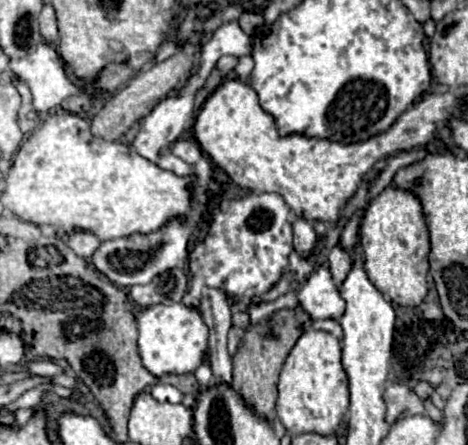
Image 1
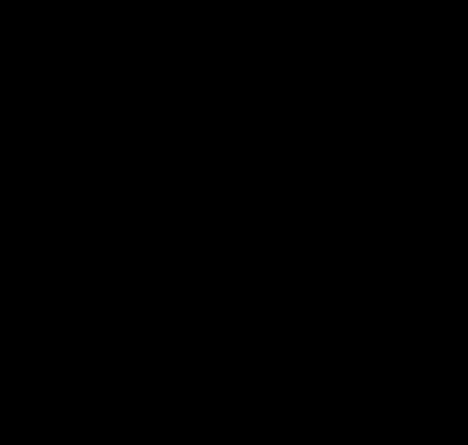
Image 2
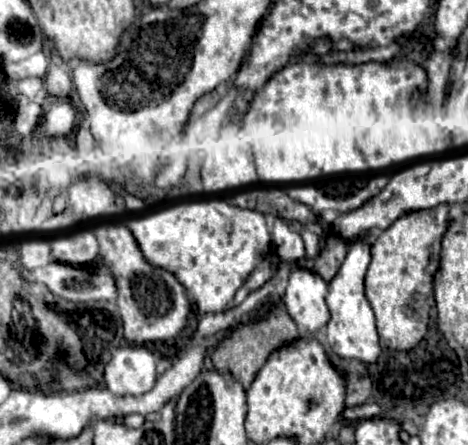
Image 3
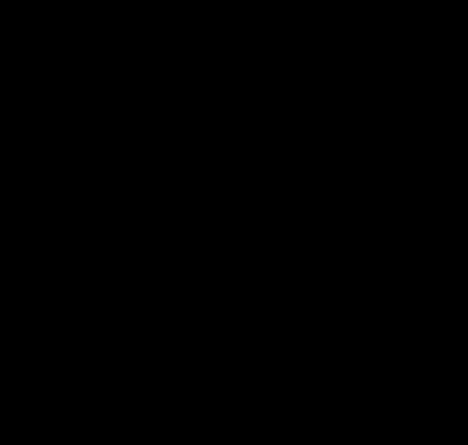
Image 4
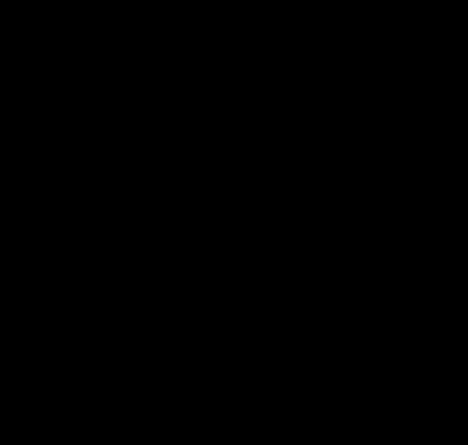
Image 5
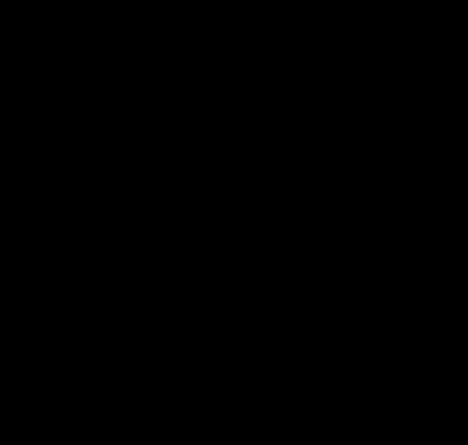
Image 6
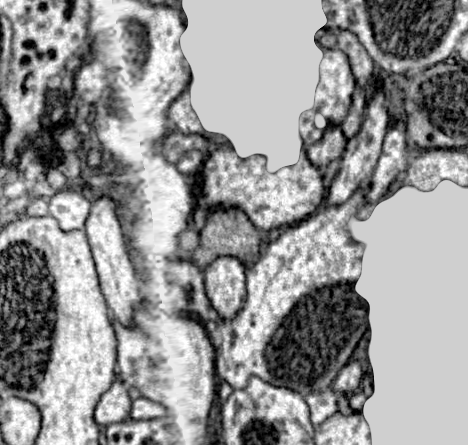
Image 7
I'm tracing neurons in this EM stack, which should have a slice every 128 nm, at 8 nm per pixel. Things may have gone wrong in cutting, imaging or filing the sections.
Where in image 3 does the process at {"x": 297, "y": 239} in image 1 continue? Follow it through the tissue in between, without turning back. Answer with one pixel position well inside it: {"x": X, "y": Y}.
{"x": 289, "y": 245}

